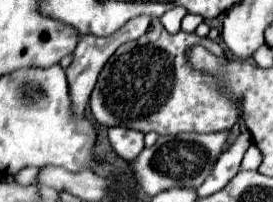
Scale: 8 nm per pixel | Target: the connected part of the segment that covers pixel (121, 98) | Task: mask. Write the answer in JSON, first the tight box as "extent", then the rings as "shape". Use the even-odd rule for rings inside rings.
{"extent":[90,19,240,135],"shape":[[[152,19],[148,33],[120,45],[100,71],[98,83],[90,95],[94,119],[106,127],[120,125],[142,133],[156,131],[158,135],[230,131],[240,119],[238,105],[228,101],[208,75],[194,71],[186,63],[186,51],[192,45],[204,45],[214,55],[224,53],[224,49],[208,37],[202,39],[196,33],[184,31],[170,35],[158,19]]]}

